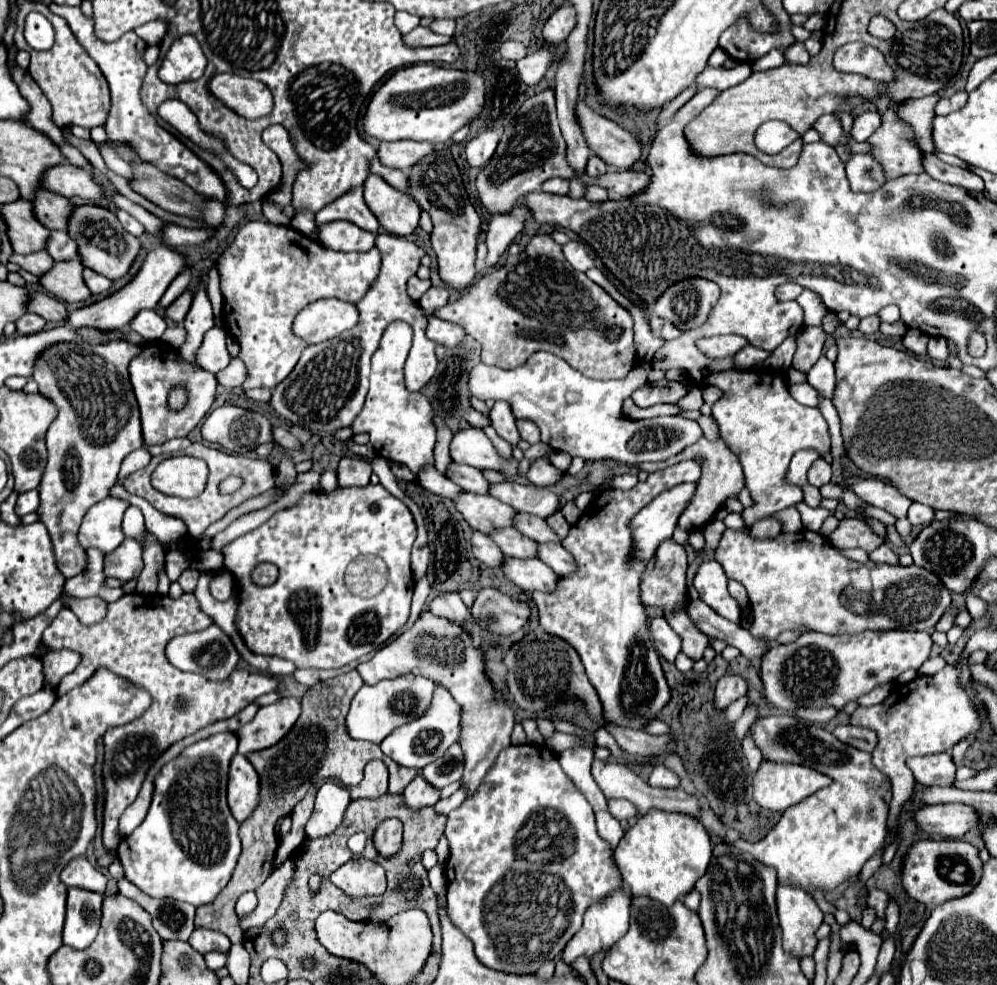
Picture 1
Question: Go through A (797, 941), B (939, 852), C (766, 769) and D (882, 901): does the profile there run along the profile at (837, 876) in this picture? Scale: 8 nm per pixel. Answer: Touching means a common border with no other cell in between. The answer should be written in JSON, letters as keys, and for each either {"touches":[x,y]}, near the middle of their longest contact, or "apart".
{"A":{"touches":[796,889]},"B":"apart","C":{"touches":[804,766]},"D":"apart"}

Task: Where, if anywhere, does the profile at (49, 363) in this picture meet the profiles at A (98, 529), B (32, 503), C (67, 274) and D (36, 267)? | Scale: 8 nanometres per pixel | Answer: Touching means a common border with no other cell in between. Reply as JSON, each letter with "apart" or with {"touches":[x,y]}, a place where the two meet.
{"A":{"touches":[81,522]},"B":{"touches":[39,499]},"C":"apart","D":"apart"}

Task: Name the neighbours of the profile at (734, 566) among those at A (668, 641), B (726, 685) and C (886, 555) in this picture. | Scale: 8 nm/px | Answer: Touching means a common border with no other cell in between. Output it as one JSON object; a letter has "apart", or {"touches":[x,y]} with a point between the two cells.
{"A":"apart","B":"apart","C":{"touches":[883,563]}}

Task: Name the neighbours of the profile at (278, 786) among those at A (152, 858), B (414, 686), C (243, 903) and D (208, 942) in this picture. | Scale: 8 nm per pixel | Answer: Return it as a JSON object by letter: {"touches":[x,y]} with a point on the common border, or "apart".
{"A":{"touches":[232,871]},"B":{"touches":[345,720]},"C":{"touches":[237,900]},"D":{"touches":[217,930]}}

